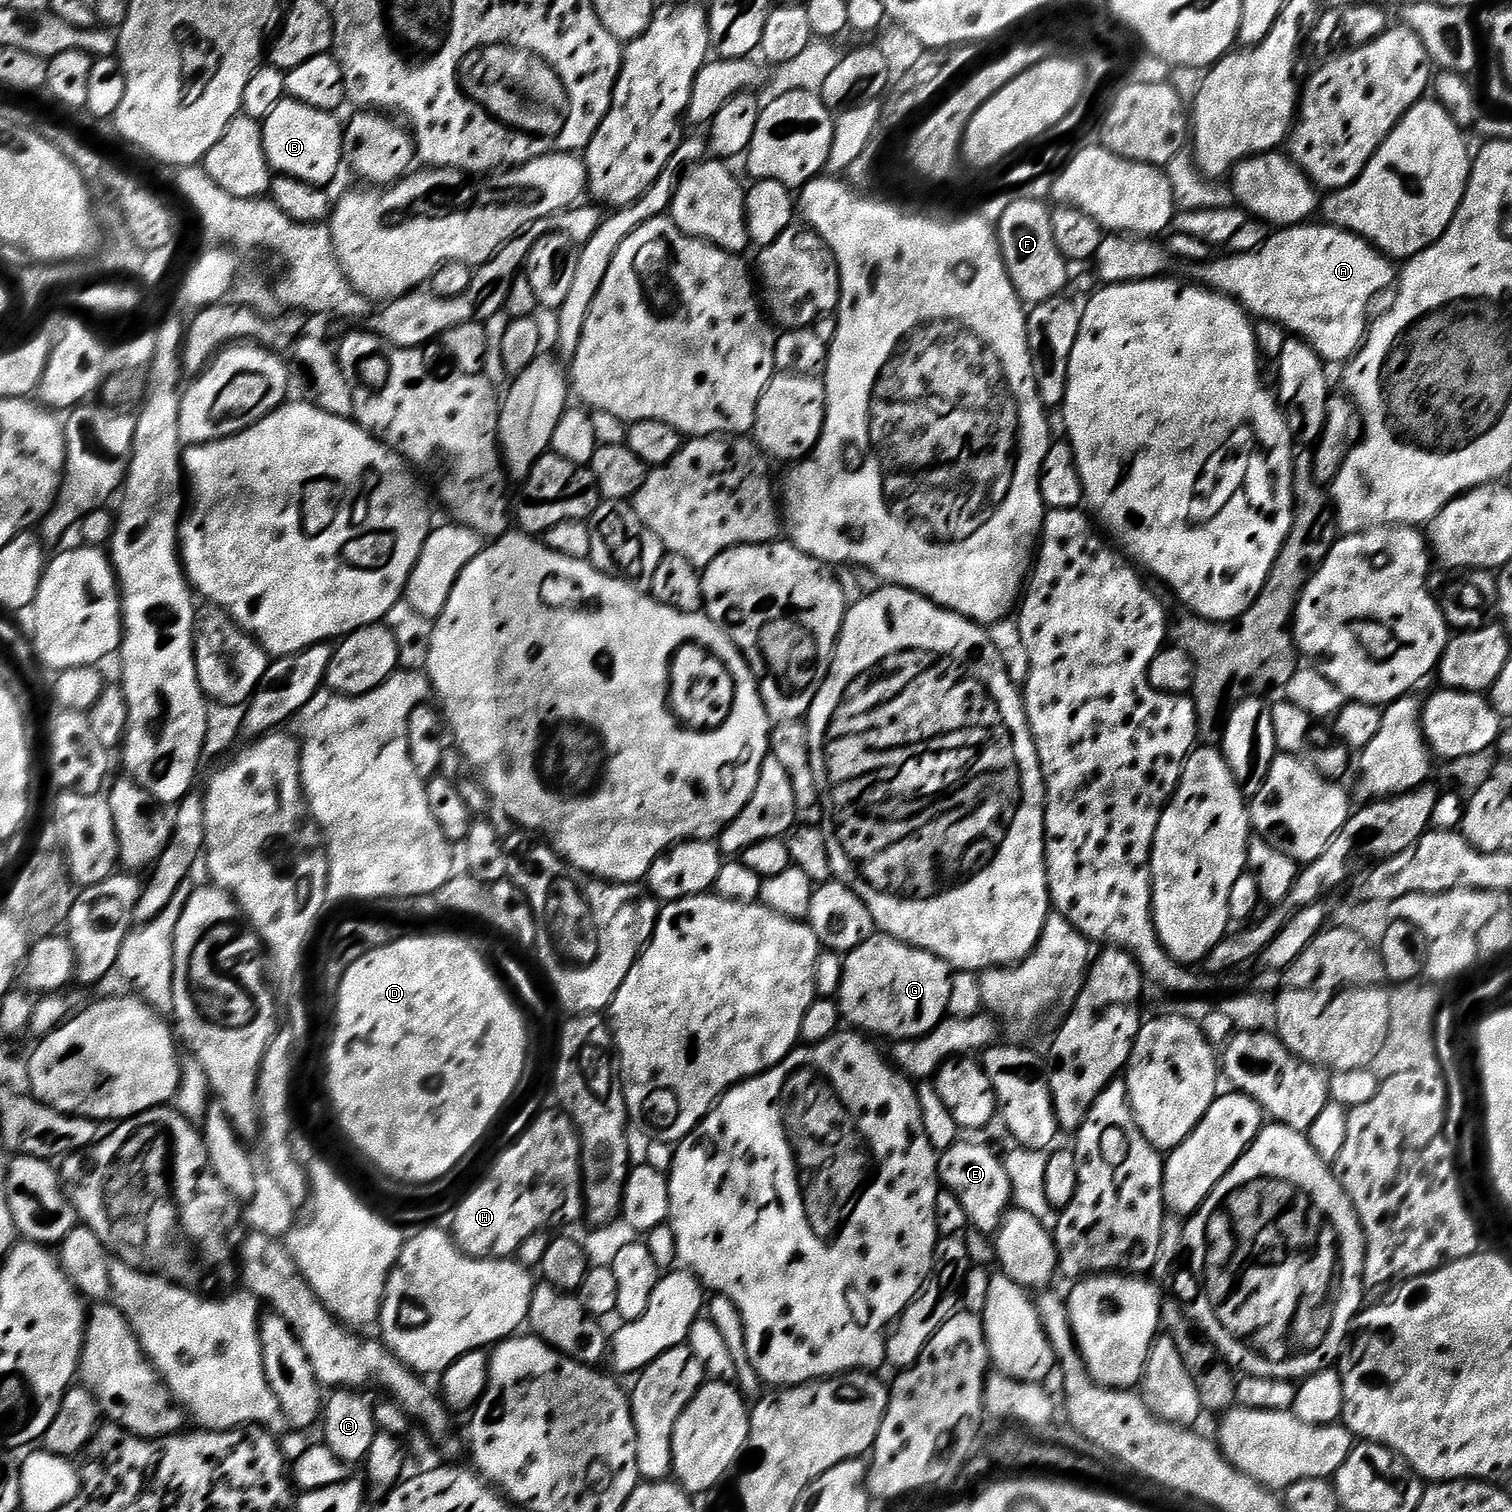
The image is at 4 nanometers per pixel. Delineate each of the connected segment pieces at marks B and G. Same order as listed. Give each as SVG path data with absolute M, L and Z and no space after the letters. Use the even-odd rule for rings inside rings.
M285 99L270 110L262 122L262 142L273 173L301 180L304 184L328 186L344 164L344 129L339 115Z
M873 934L844 956L842 986L838 993L841 1017L861 1033L889 1036L892 1042L924 1036L949 1015L952 976L953 969L942 958L903 944L893 936Z

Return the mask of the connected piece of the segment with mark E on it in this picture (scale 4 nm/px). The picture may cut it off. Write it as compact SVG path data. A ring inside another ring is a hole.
M952 1144L938 1156L940 1183L953 1192L966 1210L969 1225L980 1232L995 1234L1004 1215L1013 1203L1010 1177L1004 1169L1004 1160L980 1144Z

